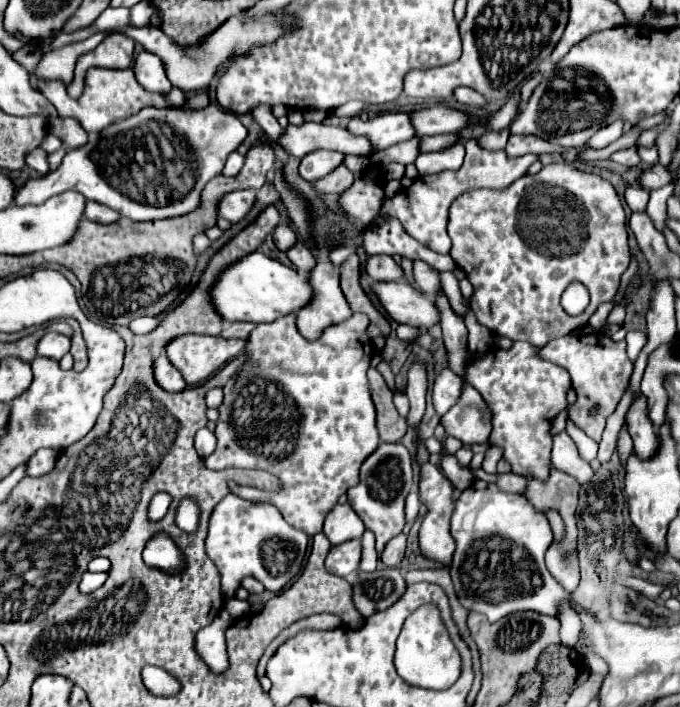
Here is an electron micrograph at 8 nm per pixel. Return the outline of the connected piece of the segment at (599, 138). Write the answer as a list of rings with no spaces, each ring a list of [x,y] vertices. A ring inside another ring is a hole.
[[[617,120],[615,124],[611,124],[611,126],[599,130],[597,136],[593,136],[587,144],[589,144],[591,148],[597,148],[597,150],[599,150],[599,148],[605,148],[605,146],[609,146],[611,142],[615,142],[615,140],[623,134],[621,128],[623,128],[623,120]]]

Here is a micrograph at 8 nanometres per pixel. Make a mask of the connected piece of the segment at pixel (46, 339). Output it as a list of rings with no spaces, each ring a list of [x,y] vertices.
[[[49,332],[41,338],[39,346],[37,346],[37,352],[39,356],[49,356],[49,358],[55,358],[55,360],[61,360],[71,348],[71,340],[69,336],[63,336],[63,334],[57,334],[57,332]]]

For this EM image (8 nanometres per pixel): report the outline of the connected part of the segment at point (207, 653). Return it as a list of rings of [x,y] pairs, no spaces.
[[[221,610],[215,620],[197,632],[195,636],[195,652],[207,664],[213,674],[223,674],[229,668],[227,658],[227,644],[225,644],[225,630],[231,624],[231,616]]]

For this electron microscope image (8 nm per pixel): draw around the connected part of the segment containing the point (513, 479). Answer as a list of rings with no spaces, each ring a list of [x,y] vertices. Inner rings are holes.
[[[512,472],[500,474],[498,477],[497,487],[501,491],[522,494],[525,486],[525,478]]]

